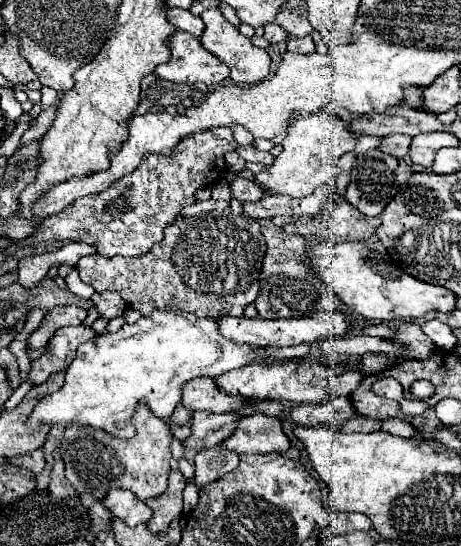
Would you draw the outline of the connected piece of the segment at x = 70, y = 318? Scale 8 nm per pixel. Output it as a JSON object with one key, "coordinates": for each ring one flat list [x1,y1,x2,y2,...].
{"coordinates":[[59,306,45,314,41,326,35,334,29,336,27,344,33,348,45,348,49,344,49,338,55,334,55,330,63,326,79,326,87,318,87,310,75,308,75,306]]}

